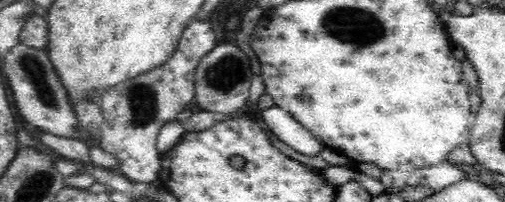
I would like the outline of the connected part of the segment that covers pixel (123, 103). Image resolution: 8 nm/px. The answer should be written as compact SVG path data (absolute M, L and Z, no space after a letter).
M193 19L183 31L173 54L157 68L107 88L99 99L103 124L99 128L99 148L116 157L114 171L121 170L135 182L155 182L161 170L157 135L161 128L184 110L195 97L196 68L201 59L217 46L217 34L209 21Z

